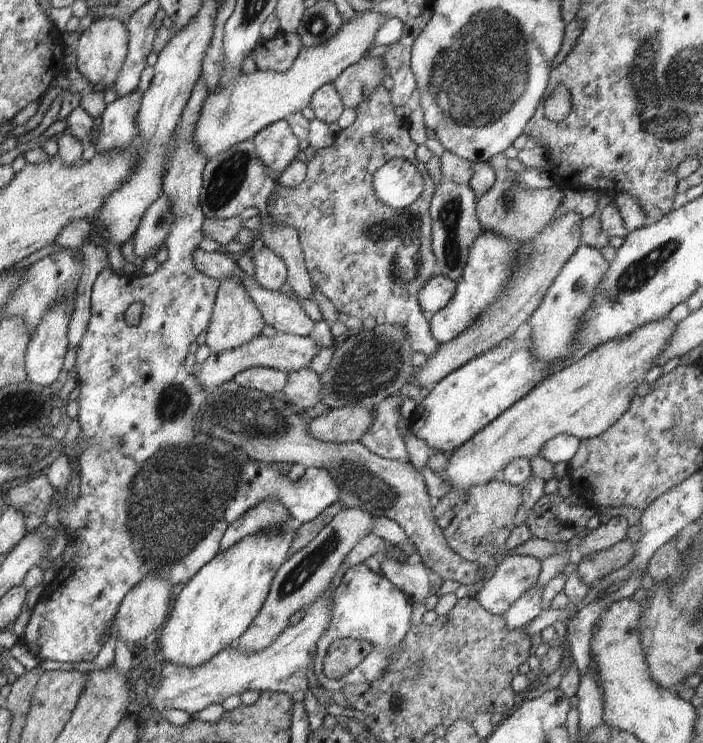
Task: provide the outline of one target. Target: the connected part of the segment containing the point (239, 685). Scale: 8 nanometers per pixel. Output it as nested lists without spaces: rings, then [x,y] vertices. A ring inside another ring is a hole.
[[[327,591],[322,596],[318,596],[306,607],[307,613],[298,624],[288,625],[272,646],[260,652],[244,652],[242,648],[232,645],[196,668],[172,664],[172,662],[156,667],[160,684],[156,688],[151,688],[147,709],[154,710],[160,716],[164,710],[170,708],[178,708],[193,715],[210,705],[222,705],[222,702],[230,696],[241,695],[246,691],[284,693],[289,695],[293,702],[302,702],[309,689],[306,676],[308,666],[314,660],[318,642],[330,624],[332,600],[334,600],[332,593]]]

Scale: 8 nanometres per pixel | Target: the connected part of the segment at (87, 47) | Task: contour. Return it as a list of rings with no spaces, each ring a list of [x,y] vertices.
[[[100,18],[93,22],[80,36],[75,47],[77,49],[77,69],[91,86],[109,88],[122,70],[126,55],[128,54],[129,34],[126,23],[117,18]]]

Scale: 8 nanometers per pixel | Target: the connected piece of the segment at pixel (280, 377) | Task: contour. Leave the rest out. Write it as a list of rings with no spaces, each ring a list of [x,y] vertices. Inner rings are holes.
[[[250,367],[236,374],[233,381],[248,389],[272,395],[282,392],[288,380],[288,373],[270,367]]]

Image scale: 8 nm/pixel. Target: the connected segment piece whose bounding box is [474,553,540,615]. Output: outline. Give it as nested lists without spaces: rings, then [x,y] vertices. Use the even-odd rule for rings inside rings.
[[[505,554],[494,575],[484,582],[475,597],[488,612],[503,615],[524,592],[535,586],[540,561],[524,555]]]

